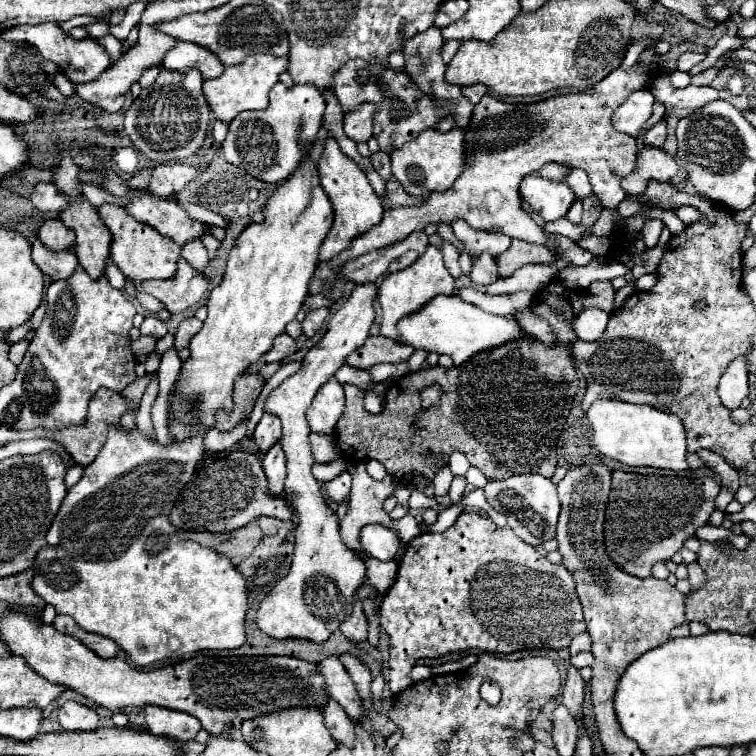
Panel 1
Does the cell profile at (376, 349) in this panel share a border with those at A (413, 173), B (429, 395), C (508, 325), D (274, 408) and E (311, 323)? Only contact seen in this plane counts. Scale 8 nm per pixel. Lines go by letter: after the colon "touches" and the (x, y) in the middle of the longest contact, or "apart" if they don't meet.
A: apart
B: apart
C: touches (409, 344)
D: touches (355, 349)
E: apart

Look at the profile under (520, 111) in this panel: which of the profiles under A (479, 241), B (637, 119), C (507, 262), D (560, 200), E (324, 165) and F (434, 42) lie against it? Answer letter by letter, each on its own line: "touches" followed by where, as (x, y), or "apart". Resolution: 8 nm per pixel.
A: touches (467, 224)
B: touches (627, 97)
C: touches (538, 244)
D: touches (522, 179)
E: touches (360, 235)
F: touches (471, 117)

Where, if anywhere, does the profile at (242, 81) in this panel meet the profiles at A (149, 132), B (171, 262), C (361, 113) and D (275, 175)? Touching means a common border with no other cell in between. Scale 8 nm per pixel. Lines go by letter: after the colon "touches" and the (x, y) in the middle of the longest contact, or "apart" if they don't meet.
A: touches (206, 100)
B: apart
C: apart
D: touches (258, 109)

